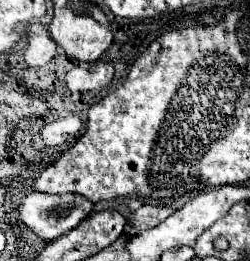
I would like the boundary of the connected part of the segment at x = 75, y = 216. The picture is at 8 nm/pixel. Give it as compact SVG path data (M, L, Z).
M29 194L21 208L21 220L43 240L53 242L55 238L67 234L91 212L93 204L79 194Z

